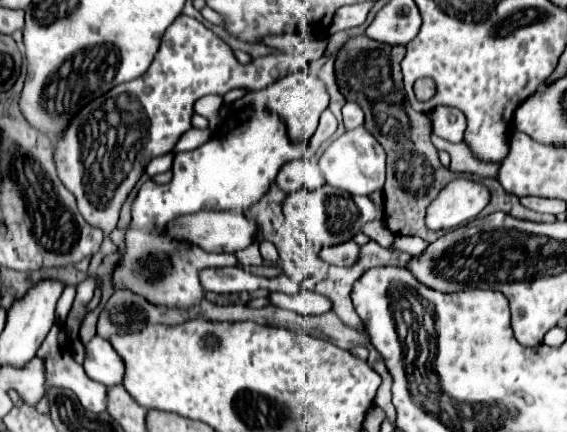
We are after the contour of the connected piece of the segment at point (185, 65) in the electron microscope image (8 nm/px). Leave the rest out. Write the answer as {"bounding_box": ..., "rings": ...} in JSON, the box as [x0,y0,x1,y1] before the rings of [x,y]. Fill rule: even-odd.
{"bounding_box":[55,16,303,232],"rings":[[[177,16],[173,24],[163,32],[157,56],[153,58],[153,64],[149,70],[139,76],[137,80],[131,80],[127,84],[119,84],[113,90],[109,90],[105,96],[93,100],[87,104],[69,124],[69,128],[63,132],[61,140],[55,142],[55,164],[61,182],[75,194],[81,216],[91,224],[105,232],[111,232],[117,226],[119,210],[123,202],[127,200],[129,192],[145,172],[145,166],[155,158],[163,156],[173,150],[173,144],[191,128],[191,116],[193,116],[193,104],[201,96],[207,94],[219,94],[233,88],[247,88],[247,90],[261,90],[275,80],[297,72],[303,66],[301,58],[287,56],[287,54],[269,54],[255,58],[249,64],[239,64],[229,48],[217,34],[207,30],[201,22],[197,22],[191,16]]]}

